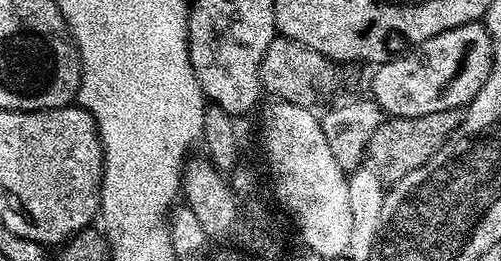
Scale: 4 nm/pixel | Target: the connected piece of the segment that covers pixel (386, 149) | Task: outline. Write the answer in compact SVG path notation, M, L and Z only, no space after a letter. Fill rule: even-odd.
M461 109L436 111L432 115L419 117L390 117L371 137L368 146L369 164L387 182L404 179L404 175L412 175L416 167L428 163L437 153L442 152L444 146L461 130L463 120L464 113Z

